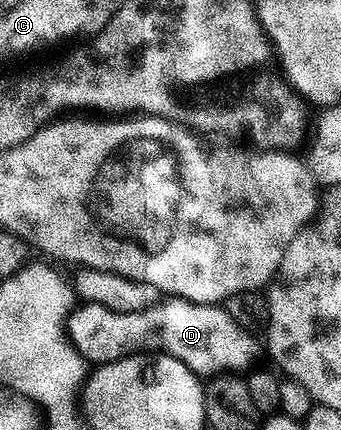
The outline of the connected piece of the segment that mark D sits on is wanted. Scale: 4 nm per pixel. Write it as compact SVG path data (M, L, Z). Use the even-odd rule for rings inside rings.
M179 298L165 299L154 307L134 314L122 314L106 306L81 303L68 313L66 336L76 352L92 366L109 364L137 354L165 352L181 360L201 378L227 372L239 373L247 369L256 356L257 337L238 326L238 322L230 318L227 307L191 304Z

